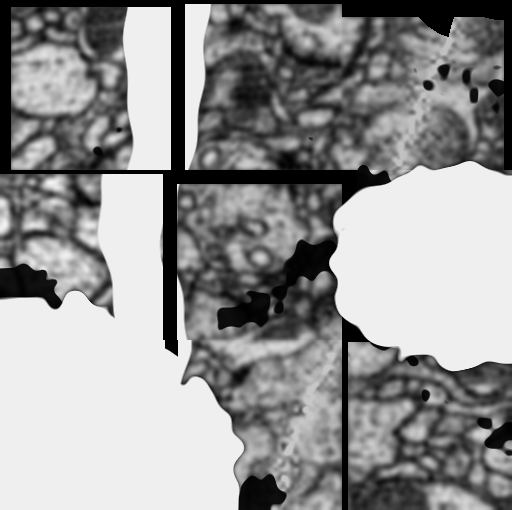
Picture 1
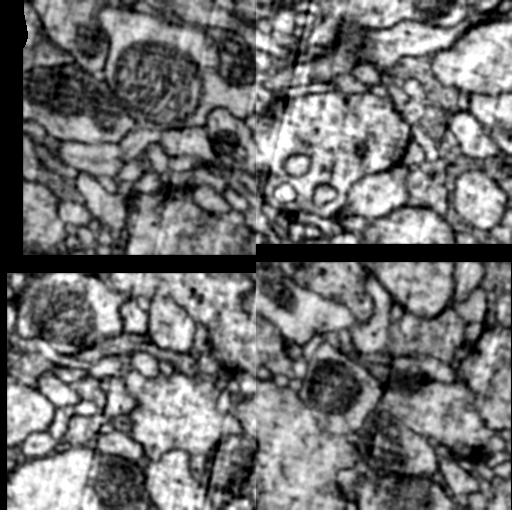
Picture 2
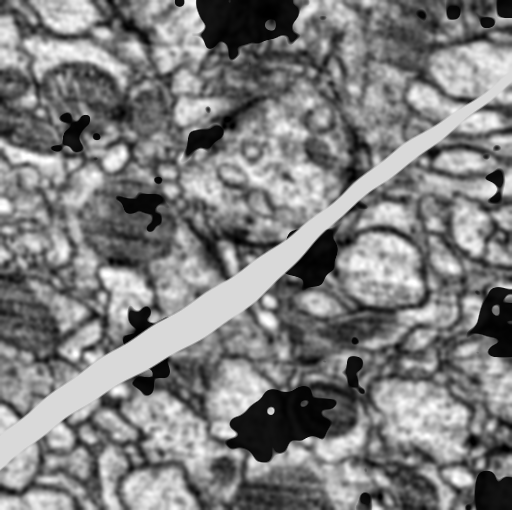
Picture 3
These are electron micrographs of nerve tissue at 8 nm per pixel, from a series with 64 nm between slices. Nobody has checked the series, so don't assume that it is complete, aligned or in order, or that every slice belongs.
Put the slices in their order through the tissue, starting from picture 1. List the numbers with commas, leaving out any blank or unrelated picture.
1, 2, 3

